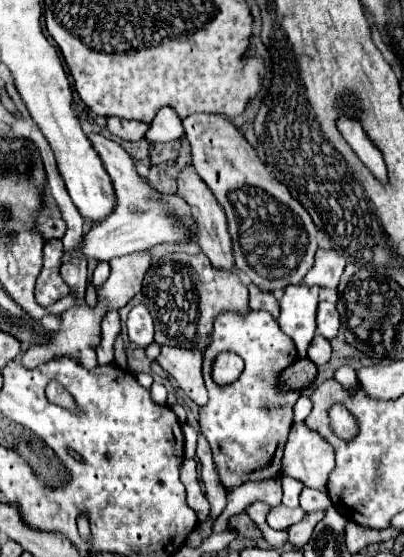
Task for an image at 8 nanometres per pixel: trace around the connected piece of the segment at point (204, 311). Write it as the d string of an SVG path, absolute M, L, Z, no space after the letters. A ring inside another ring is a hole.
M203 253L167 255L153 271L147 273L143 285L147 287L143 289L143 305L147 305L149 313L153 315L155 343L161 347L169 345L183 349L199 349L201 353L205 353L211 345L213 323L219 313L249 313L247 287L243 285L239 275L215 269Z

